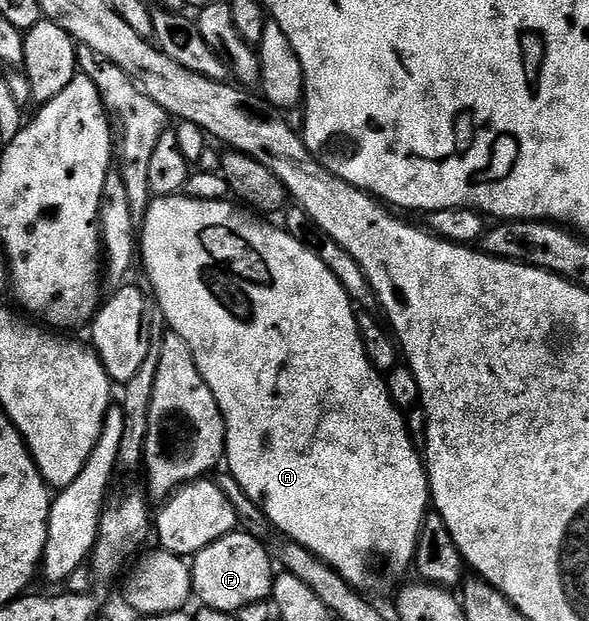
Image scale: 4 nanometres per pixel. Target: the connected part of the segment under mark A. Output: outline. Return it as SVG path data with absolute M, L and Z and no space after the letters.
M185 195L155 196L140 224L140 265L142 261L146 277L154 288L153 300L163 312L165 324L173 333L180 335L184 343L188 343L196 367L220 407L226 424L224 461L230 464L227 465L229 473L236 483L240 483L240 487L244 487L248 499L261 507L271 526L283 533L283 538L302 545L326 565L333 567L357 593L371 599L386 597L390 592L391 596L407 580L406 572L411 572L422 520L432 505L424 457L419 450L418 453L414 450L415 440L407 430L403 410L392 403L383 374L373 369L364 355L355 306L344 287L340 287L336 275L324 267L317 252L309 245L302 245L292 239L285 228L278 226L277 229L266 221L269 220L247 211L230 199L201 201Z

